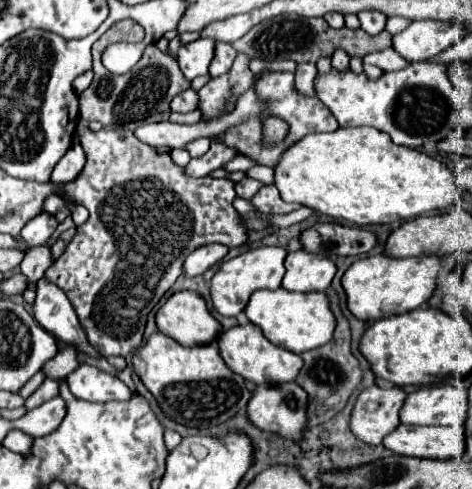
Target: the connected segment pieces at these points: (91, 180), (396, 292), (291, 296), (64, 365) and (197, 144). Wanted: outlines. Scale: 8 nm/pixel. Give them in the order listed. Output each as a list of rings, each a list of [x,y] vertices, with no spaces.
[[[77,127],[77,133],[87,163],[65,193],[69,193],[75,203],[89,209],[89,219],[85,223],[85,235],[73,237],[61,257],[45,271],[45,279],[63,289],[91,345],[103,357],[127,357],[141,345],[147,315],[181,275],[185,257],[207,243],[239,247],[249,239],[249,231],[237,209],[233,209],[237,195],[235,181],[185,177],[185,167],[173,163],[169,153],[157,153],[155,147],[139,141],[135,133],[127,129],[103,127],[93,133],[85,127]]]
[[[379,253],[379,255],[359,259],[345,271],[341,279],[341,285],[347,295],[347,307],[357,319],[367,321],[367,323],[385,319],[389,315],[413,311],[431,297],[435,289],[435,279],[441,267],[443,263],[435,255],[393,259],[393,257]]]
[[[283,287],[275,291],[257,291],[249,299],[245,315],[273,345],[281,345],[297,355],[329,343],[335,329],[335,317],[325,293],[293,293]]]
[[[67,347],[63,349],[61,353],[57,353],[53,357],[53,361],[47,361],[43,371],[47,373],[47,377],[53,377],[53,379],[65,379],[73,369],[77,369],[77,361],[75,361],[75,355],[77,351],[73,347]]]
[[[207,137],[195,139],[195,141],[187,143],[187,145],[185,145],[185,149],[189,151],[189,155],[191,155],[191,157],[201,157],[201,155],[203,155],[203,153],[207,153],[207,149],[209,149],[209,139],[207,139]]]

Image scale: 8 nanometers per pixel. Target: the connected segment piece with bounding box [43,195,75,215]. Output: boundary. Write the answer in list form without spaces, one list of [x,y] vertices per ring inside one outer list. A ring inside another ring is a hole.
[[[49,195],[45,199],[43,210],[47,213],[55,215],[64,207],[67,207],[70,211],[72,211],[75,207],[75,203],[66,204],[66,202],[57,195]]]

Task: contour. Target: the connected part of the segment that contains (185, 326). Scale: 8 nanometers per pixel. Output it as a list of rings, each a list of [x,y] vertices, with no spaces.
[[[177,291],[157,311],[157,329],[179,345],[193,347],[215,341],[219,321],[209,313],[201,295]]]

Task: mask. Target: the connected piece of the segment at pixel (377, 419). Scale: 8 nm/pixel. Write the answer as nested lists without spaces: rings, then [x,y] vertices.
[[[377,385],[361,391],[349,417],[351,433],[367,445],[379,445],[399,425],[399,409],[405,395],[399,387],[379,389]]]

